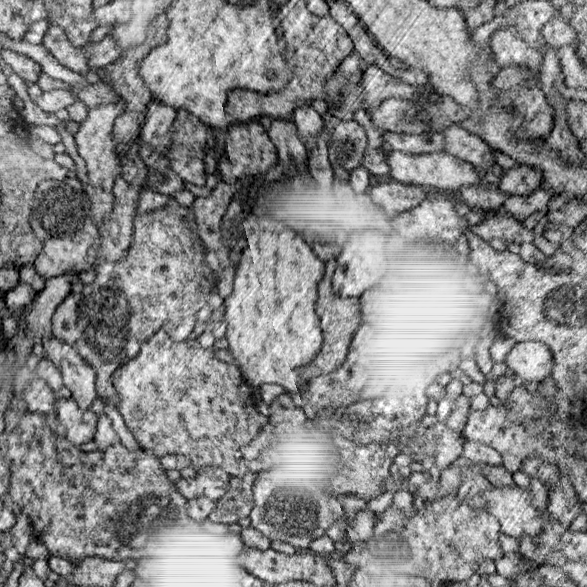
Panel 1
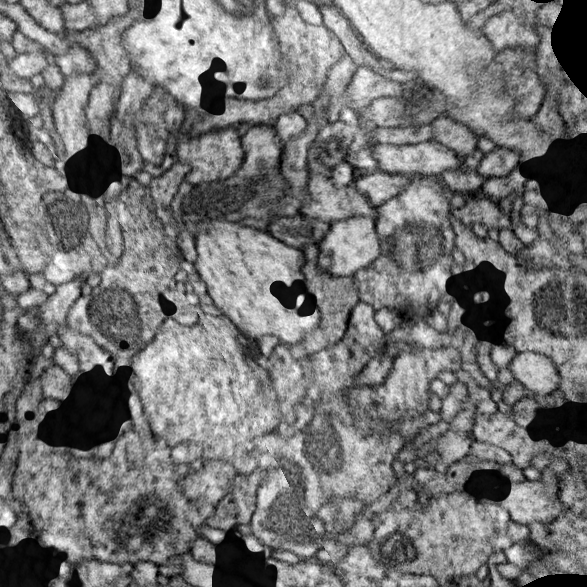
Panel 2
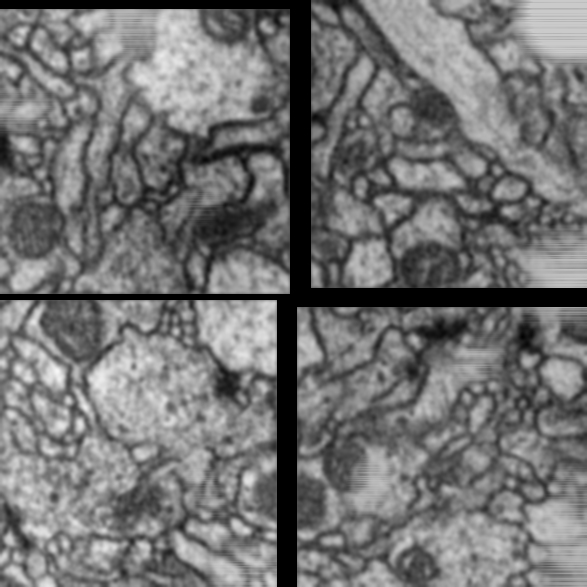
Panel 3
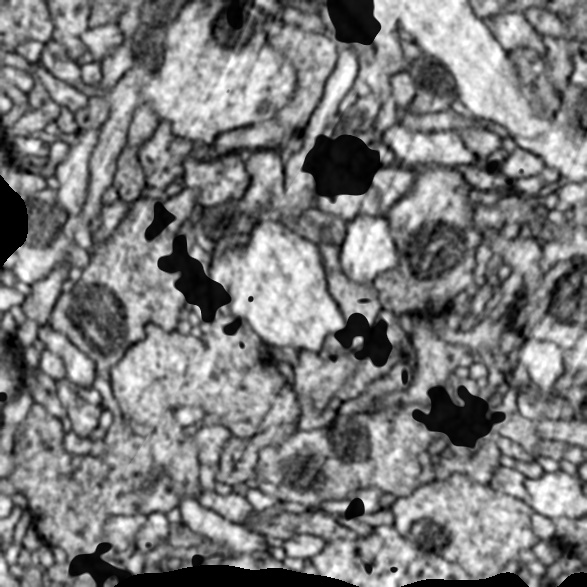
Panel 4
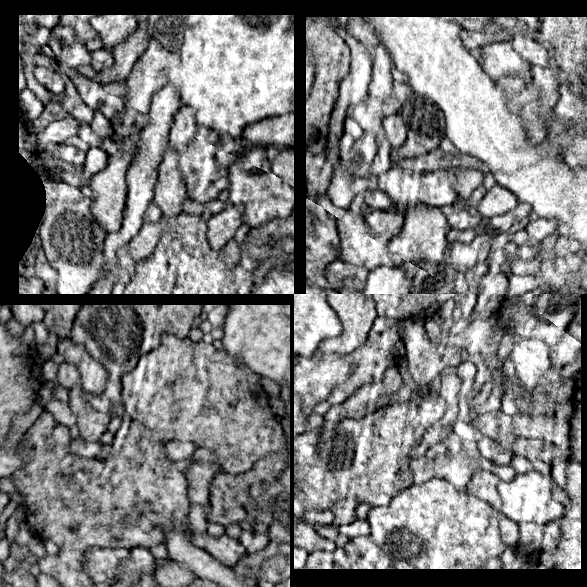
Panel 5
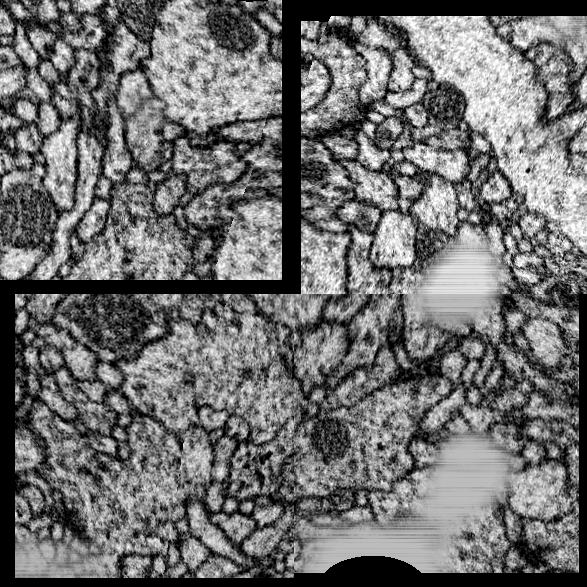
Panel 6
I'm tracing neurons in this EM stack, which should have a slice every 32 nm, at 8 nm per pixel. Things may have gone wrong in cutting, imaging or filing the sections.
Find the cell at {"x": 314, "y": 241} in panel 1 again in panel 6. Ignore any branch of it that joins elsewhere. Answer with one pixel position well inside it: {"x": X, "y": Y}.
{"x": 365, "y": 215}

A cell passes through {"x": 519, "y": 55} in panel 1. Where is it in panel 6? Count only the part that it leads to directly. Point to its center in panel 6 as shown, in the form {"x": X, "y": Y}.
{"x": 525, "y": 32}

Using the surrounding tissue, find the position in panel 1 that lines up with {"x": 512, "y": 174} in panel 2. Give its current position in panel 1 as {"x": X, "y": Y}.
{"x": 534, "y": 194}

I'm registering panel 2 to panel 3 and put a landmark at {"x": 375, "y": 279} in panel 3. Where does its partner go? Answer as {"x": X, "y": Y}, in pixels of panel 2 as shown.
{"x": 358, "y": 256}

